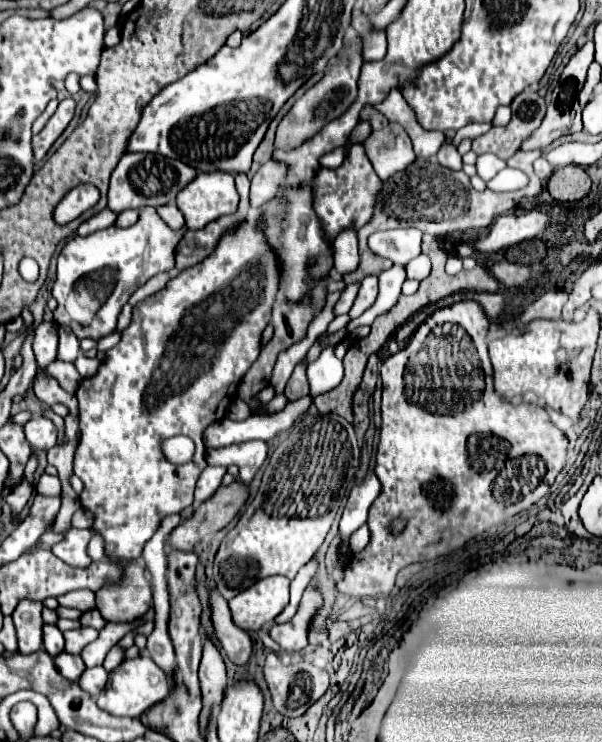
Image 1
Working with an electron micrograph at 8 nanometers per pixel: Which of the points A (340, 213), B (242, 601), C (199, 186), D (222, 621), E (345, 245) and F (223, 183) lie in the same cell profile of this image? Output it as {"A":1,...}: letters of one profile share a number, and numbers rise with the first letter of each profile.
{"A":1,"B":2,"C":3,"D":4,"E":5,"F":3}

